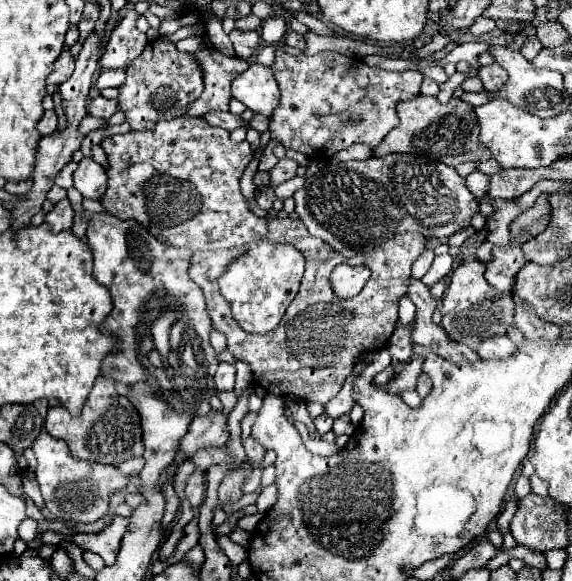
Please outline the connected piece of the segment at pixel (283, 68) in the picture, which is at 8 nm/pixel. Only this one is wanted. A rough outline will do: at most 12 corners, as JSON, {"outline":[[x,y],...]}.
{"outline":[[288,55],[270,133],[332,157],[372,149],[420,95],[420,71]]}

